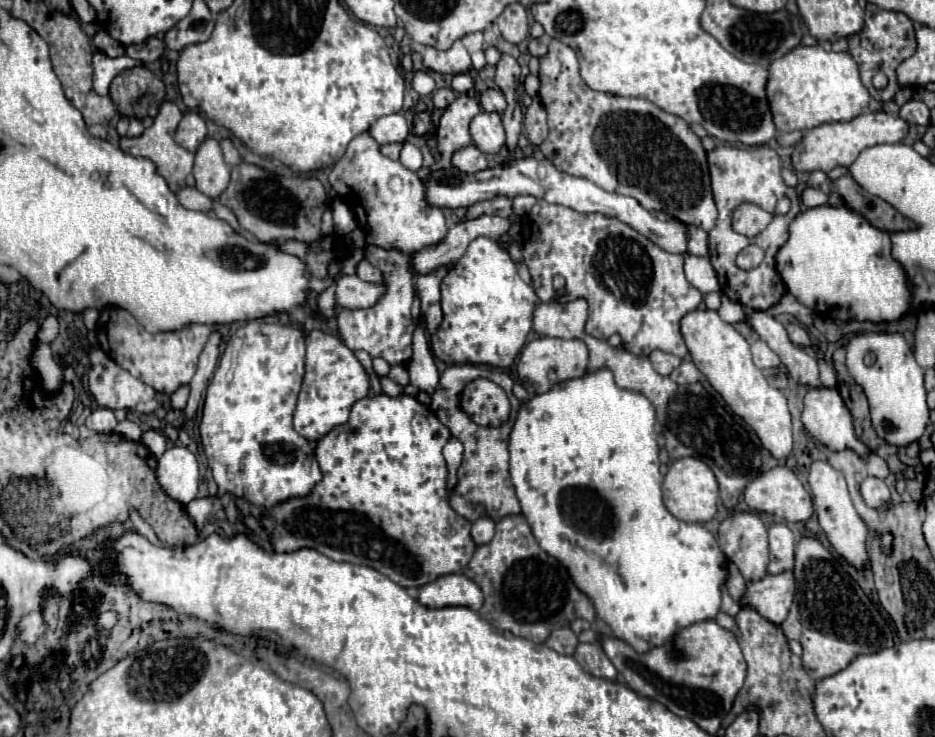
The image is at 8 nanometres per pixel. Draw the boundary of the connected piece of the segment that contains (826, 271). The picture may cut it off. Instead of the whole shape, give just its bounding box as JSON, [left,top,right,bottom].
[777,206,911,320]

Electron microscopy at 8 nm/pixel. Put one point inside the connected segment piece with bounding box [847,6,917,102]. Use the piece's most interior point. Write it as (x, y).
(882, 44)

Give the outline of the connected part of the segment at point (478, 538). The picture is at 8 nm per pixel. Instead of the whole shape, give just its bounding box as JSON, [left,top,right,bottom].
[471,518,495,544]

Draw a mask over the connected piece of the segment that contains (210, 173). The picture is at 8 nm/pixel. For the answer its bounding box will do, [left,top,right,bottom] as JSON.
[195,138,229,200]

